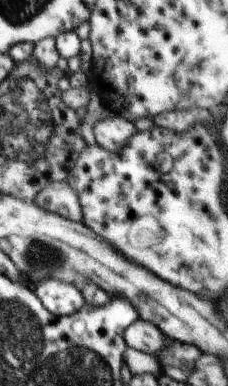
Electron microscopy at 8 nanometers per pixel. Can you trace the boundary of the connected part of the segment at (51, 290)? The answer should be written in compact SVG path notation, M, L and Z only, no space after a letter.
M45 280L35 285L35 289L44 305L58 316L70 316L87 305L83 293L75 285L58 280Z

